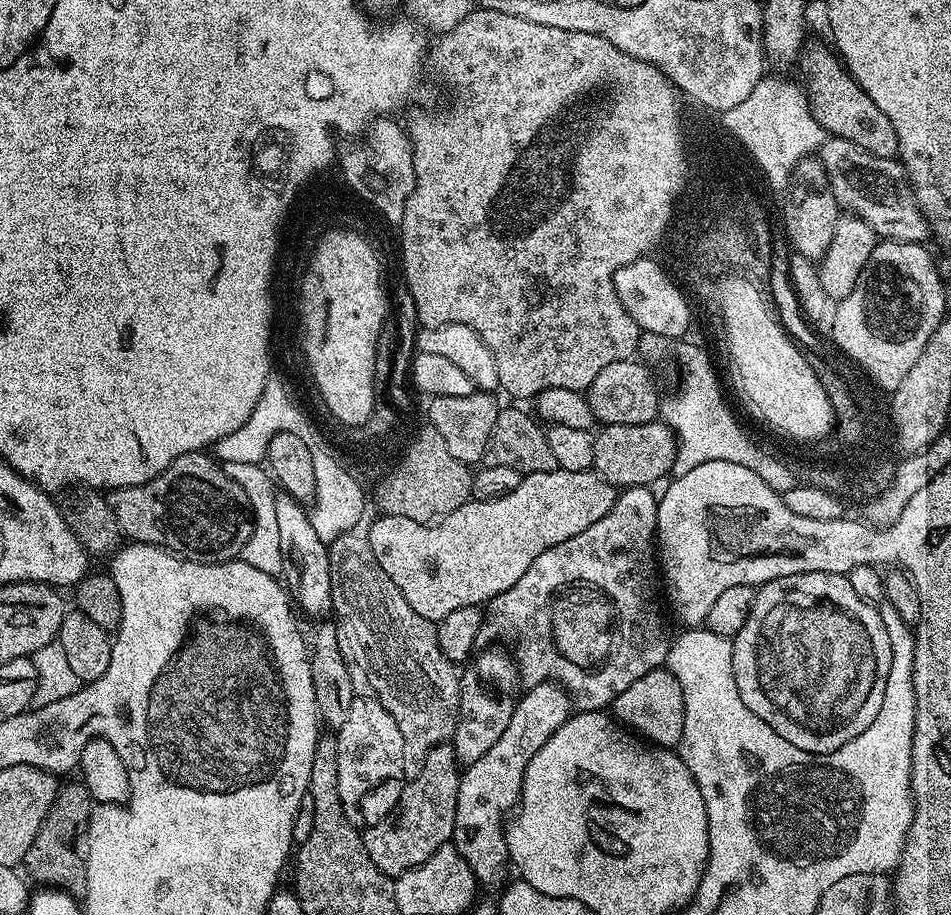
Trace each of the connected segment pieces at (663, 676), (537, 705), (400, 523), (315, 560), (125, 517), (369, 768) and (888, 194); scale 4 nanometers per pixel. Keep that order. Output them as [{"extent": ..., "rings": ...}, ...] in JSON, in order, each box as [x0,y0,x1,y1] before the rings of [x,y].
[{"extent":[610,666,684,749],"rings":[[[661,666],[642,674],[634,686],[626,686],[610,706],[610,712],[619,723],[635,735],[662,748],[675,749],[684,738],[684,699],[682,686],[667,667]]]},{"extent":[451,682,574,885],"rings":[[[551,682],[534,684],[527,691],[525,696],[523,693],[523,696],[517,699],[514,714],[510,714],[510,723],[506,725],[502,738],[498,738],[498,742],[494,742],[494,746],[490,746],[490,750],[486,750],[486,754],[478,758],[478,762],[467,765],[460,774],[458,806],[454,810],[454,830],[451,843],[455,844],[458,854],[466,858],[470,870],[481,885],[498,883],[504,876],[504,867],[509,867],[506,821],[513,809],[520,803],[520,791],[526,774],[526,766],[530,758],[534,758],[534,754],[538,754],[538,750],[546,746],[554,730],[558,730],[558,726],[565,724],[574,708],[569,693],[565,692],[559,684]]]},{"extent":[366,467,617,622],"rings":[[[557,467],[553,472],[521,475],[518,487],[510,490],[510,494],[493,500],[473,498],[435,522],[377,515],[377,520],[366,529],[366,535],[370,550],[374,550],[374,558],[378,558],[378,566],[390,574],[390,582],[402,590],[406,602],[410,602],[422,618],[439,622],[454,610],[480,608],[498,594],[510,590],[510,586],[514,586],[514,582],[530,570],[530,562],[534,562],[538,554],[574,538],[574,534],[582,534],[582,530],[590,530],[598,518],[606,518],[608,511],[616,504],[617,495],[617,489],[607,484],[595,471],[571,472]]]},{"extent":[274,494,332,617],"rings":[[[280,494],[277,495],[274,505],[279,525],[279,545],[284,559],[283,575],[286,577],[287,587],[291,589],[291,599],[301,613],[304,611],[308,616],[327,617],[332,611],[328,544],[318,538],[301,501],[295,500],[293,496]]]},{"extent":[114,450,252,564],"rings":[[[201,450],[199,452],[187,452],[178,458],[174,458],[170,462],[170,466],[166,466],[158,475],[152,479],[147,480],[144,484],[135,484],[134,486],[126,486],[119,489],[118,496],[120,501],[115,501],[114,507],[116,510],[116,517],[120,523],[121,533],[129,541],[137,544],[154,544],[158,548],[165,549],[169,552],[174,552],[178,556],[184,557],[185,560],[196,560],[200,564],[225,564],[227,560],[235,560],[241,555],[243,547],[246,546],[247,539],[250,538],[252,532],[252,508],[250,502],[247,500],[246,491],[238,486],[238,482],[232,480],[224,473],[223,467],[219,463],[217,465],[208,457],[207,451]]]},{"extent":[334,700,396,826],"rings":[[[353,700],[350,714],[346,714],[346,722],[342,722],[334,736],[338,754],[338,794],[342,794],[342,810],[346,810],[346,818],[350,818],[350,822],[357,826],[365,823],[364,799],[396,772],[396,752],[388,741],[389,725],[380,721],[381,709],[369,700]]]},{"extent":[818,138,929,244],"rings":[[[835,138],[825,139],[824,145],[818,149],[818,159],[826,168],[836,203],[845,213],[858,216],[862,222],[869,224],[876,232],[877,237],[886,240],[901,240],[907,244],[924,244],[929,239],[928,219],[925,218],[918,206],[916,189],[908,181],[908,171],[905,170],[899,159],[878,158],[874,154],[854,146],[854,142]]]}]

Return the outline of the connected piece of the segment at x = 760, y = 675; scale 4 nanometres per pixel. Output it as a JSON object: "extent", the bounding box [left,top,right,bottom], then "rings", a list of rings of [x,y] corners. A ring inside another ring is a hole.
{"extent":[732,572,890,756],"rings":[[[807,572],[806,574],[790,574],[786,578],[774,578],[770,582],[759,585],[756,588],[754,606],[750,610],[750,618],[746,618],[746,626],[738,630],[738,634],[732,640],[732,669],[734,670],[734,682],[738,686],[738,694],[742,702],[766,726],[770,726],[790,746],[798,750],[812,752],[815,756],[825,756],[827,752],[838,750],[850,738],[862,734],[878,710],[882,710],[882,693],[886,690],[886,674],[890,674],[890,638],[886,635],[886,626],[880,617],[880,610],[877,605],[867,604],[850,586],[847,575],[839,572]]]}

